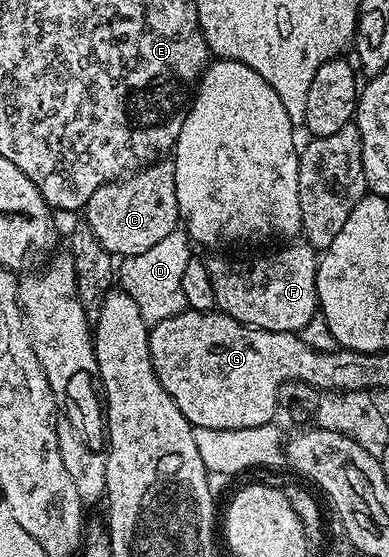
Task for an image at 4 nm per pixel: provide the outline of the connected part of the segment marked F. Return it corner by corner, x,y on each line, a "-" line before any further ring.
290,242
279,252
254,256
251,260
229,260
214,256
205,261
211,278
217,311
249,328
269,332
301,333
319,315
316,270
319,257
309,244

